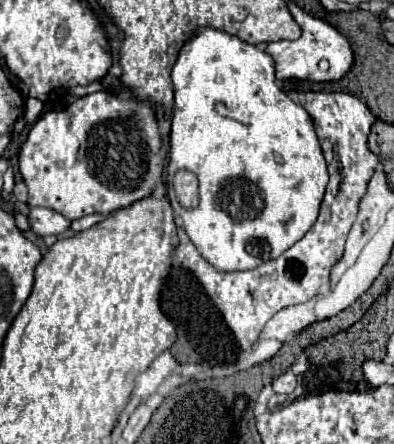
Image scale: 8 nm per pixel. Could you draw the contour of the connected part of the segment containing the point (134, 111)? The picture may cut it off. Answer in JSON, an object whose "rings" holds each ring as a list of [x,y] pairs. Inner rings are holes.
{"rings":[[[94,92],[82,98],[92,100],[90,112],[96,122],[84,122],[80,132],[82,144],[76,150],[56,150],[56,124],[60,126],[60,112],[46,112],[32,124],[26,142],[18,152],[18,168],[28,186],[30,206],[52,208],[68,220],[94,212],[108,216],[156,190],[162,174],[162,140],[154,110],[134,98],[120,100],[118,96],[112,96],[114,94],[110,92]]]}

